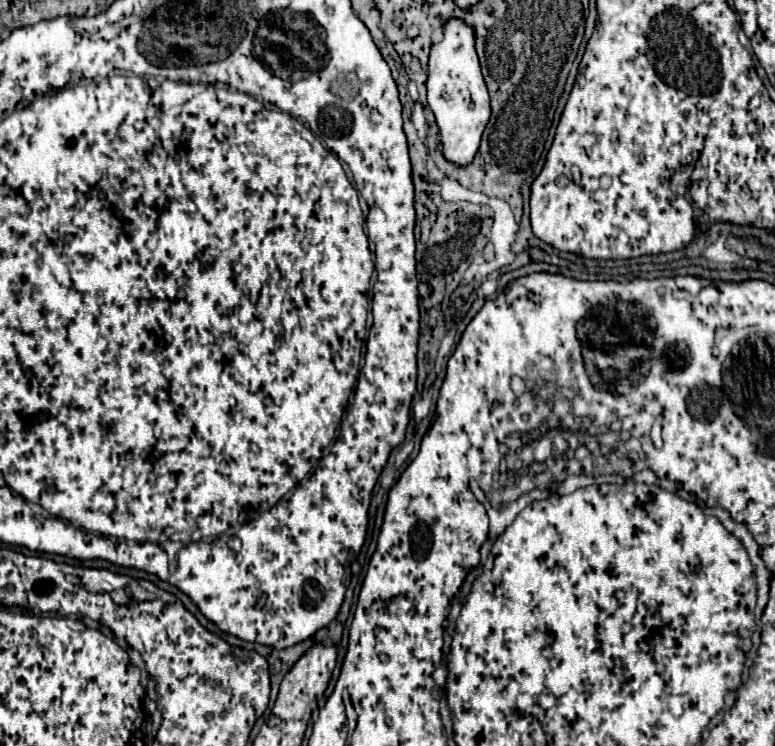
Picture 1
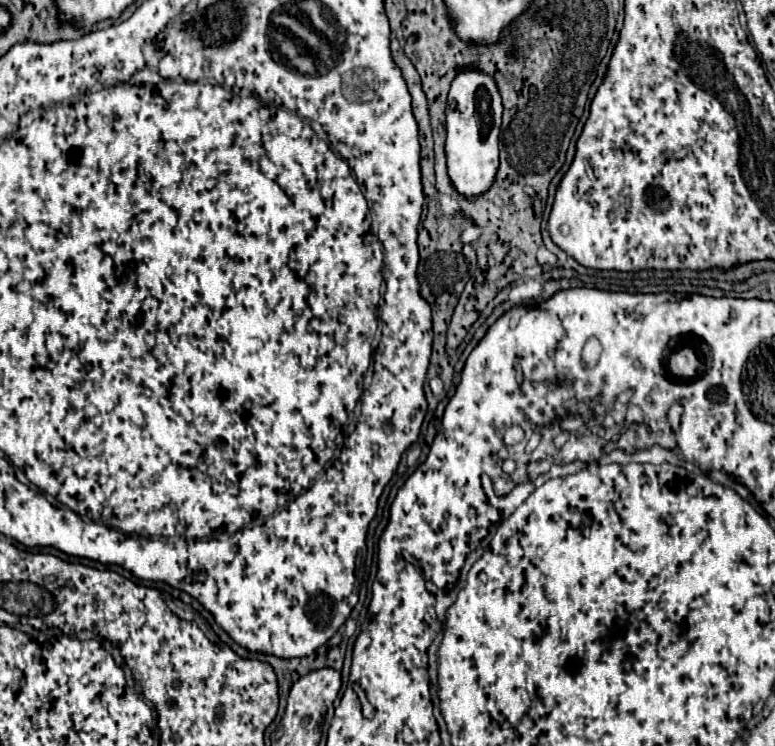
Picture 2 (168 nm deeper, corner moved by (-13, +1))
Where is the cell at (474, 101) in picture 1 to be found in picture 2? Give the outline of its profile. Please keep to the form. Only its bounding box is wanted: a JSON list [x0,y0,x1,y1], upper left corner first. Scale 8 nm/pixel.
[447,70,501,198]

